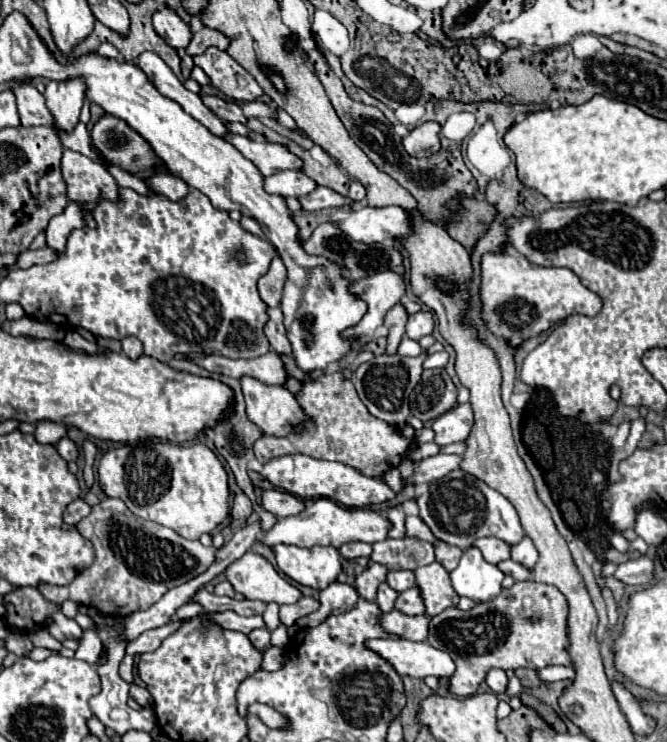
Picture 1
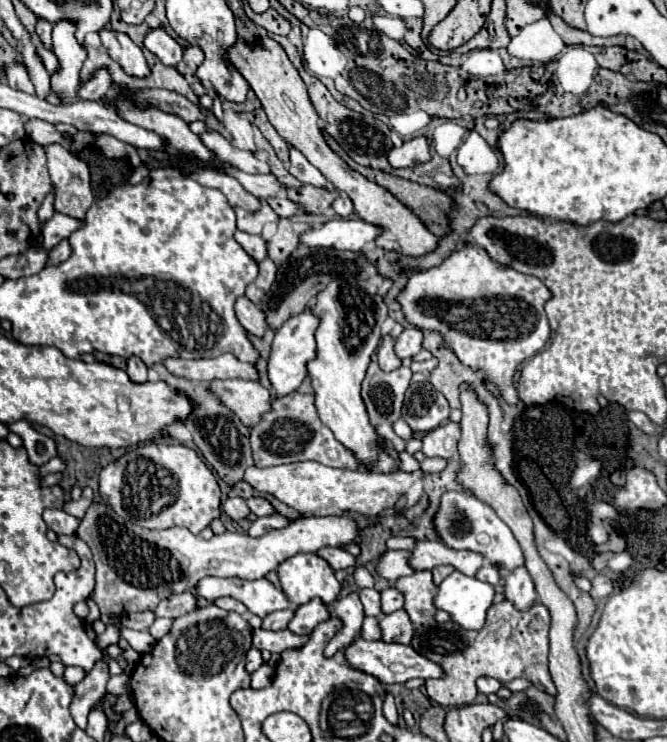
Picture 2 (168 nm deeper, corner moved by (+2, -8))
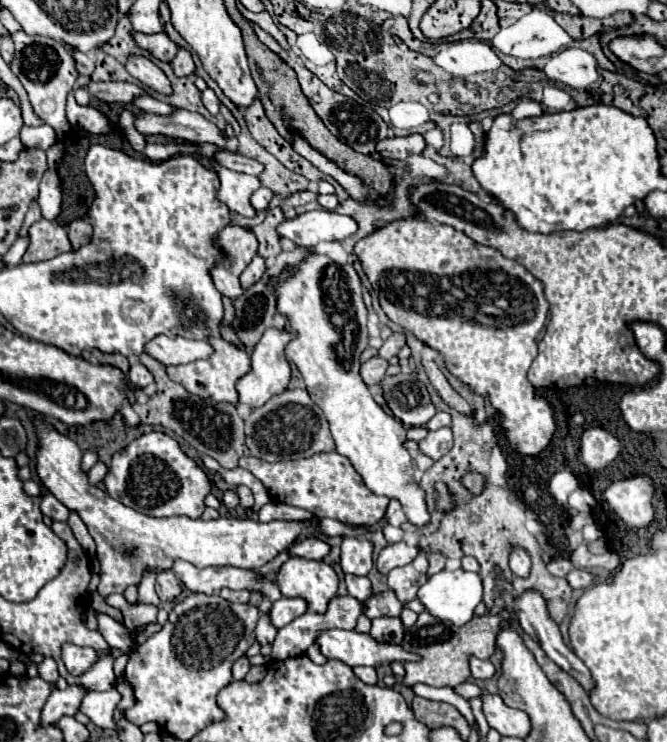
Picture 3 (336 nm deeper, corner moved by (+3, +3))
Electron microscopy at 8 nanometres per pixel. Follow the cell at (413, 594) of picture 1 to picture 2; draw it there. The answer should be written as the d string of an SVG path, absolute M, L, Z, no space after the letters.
M399 609L391 615L385 615L379 623L381 627L381 641L385 643L401 643L401 645L409 645L413 633L415 633L415 627L409 619L409 615Z

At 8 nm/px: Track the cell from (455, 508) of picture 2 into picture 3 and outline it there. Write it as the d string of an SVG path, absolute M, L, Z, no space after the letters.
M514 546L510 550L510 570L518 576L528 576L530 572L530 556L524 548L520 546Z

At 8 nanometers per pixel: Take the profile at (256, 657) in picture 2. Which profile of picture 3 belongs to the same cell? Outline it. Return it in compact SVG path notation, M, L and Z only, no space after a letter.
M248 656L238 658L238 660L234 662L234 668L232 668L234 680L244 680L244 676L248 674L248 670L250 670L250 660L248 660Z

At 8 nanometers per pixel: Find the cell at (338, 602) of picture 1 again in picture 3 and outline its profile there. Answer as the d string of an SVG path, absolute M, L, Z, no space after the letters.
M280 598L278 602L272 604L270 618L276 628L282 628L288 622L292 622L294 618L302 616L306 610L308 610L308 604L302 598Z

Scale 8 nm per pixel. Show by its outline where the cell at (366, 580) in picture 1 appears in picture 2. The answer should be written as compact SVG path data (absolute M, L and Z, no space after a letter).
M349 593L347 597L339 599L335 603L335 615L341 621L341 629L325 645L323 655L327 655L327 657L333 657L341 647L349 645L359 635L359 629L361 629L365 615L363 615L363 605L359 603L357 593Z

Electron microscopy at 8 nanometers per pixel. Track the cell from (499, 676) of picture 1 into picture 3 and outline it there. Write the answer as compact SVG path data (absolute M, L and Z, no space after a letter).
M470 658L470 670L472 676L476 680L488 680L494 676L494 666L490 660L478 660L478 658Z

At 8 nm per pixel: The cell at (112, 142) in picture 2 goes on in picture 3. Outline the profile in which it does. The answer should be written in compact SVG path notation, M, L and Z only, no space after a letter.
M70 90L68 102L66 102L66 118L72 126L84 128L90 134L108 134L114 130L114 124L108 120L108 116L104 116L100 110L92 106L80 106L74 100L72 92L74 90Z

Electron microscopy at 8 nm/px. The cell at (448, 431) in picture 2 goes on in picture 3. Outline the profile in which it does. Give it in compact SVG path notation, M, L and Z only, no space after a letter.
M448 426L438 428L438 430L430 430L428 436L418 442L418 446L420 446L420 452L438 460L452 448L452 430Z

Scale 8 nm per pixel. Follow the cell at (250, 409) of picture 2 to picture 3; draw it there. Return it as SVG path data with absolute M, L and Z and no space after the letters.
M222 338L218 340L210 340L210 344L214 346L214 356L210 356L210 360L196 360L184 366L168 366L168 376L174 382L180 382L188 392L194 392L196 396L202 398L212 398L216 402L230 402L230 404L238 404L238 392L236 392L236 382L246 376L250 372L250 356L238 348L234 348L232 344L224 342Z

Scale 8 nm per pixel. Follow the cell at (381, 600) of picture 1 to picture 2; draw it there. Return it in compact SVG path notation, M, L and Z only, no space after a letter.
M359 589L359 599L361 599L361 603L363 603L365 615L373 615L373 617L377 617L377 619L383 617L379 593L377 593L375 589Z

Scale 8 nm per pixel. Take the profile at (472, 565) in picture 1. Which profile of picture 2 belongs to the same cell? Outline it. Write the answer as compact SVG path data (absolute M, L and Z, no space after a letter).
M453 571L437 587L435 607L447 611L451 621L467 631L479 631L485 623L487 609L493 605L495 587L475 577Z

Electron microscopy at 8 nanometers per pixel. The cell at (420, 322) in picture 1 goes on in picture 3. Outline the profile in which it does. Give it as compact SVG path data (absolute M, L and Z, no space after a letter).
M392 334L384 344L382 348L378 350L378 356L390 360L392 356L396 356L400 352L400 348L406 346L406 334Z

